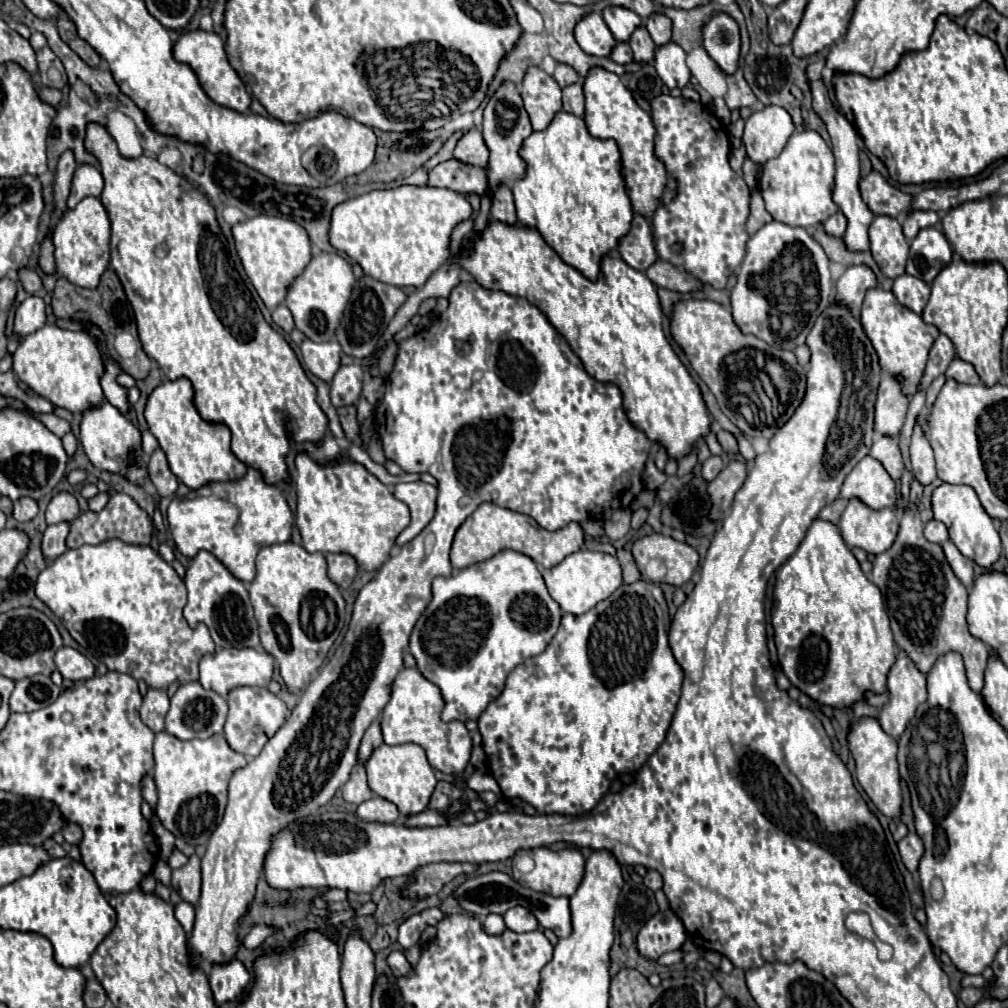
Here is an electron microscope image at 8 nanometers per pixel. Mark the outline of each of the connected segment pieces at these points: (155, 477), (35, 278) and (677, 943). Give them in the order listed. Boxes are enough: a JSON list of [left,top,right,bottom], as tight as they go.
[[148,449,178,497],[18,267,42,293],[636,911,688,961]]

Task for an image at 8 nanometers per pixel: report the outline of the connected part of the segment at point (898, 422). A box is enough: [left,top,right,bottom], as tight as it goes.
[874,375,908,437]

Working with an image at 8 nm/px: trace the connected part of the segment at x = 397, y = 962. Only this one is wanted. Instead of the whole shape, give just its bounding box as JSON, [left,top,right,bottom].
[388,951,412,977]

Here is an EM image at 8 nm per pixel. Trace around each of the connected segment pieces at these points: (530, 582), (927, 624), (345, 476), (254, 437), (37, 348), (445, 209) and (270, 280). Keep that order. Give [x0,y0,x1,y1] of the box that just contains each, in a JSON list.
[[408,549,560,723],[872,511,990,693],[296,453,408,571],[86,123,328,485],[12,325,104,413],[330,185,472,287],[232,215,312,309]]

